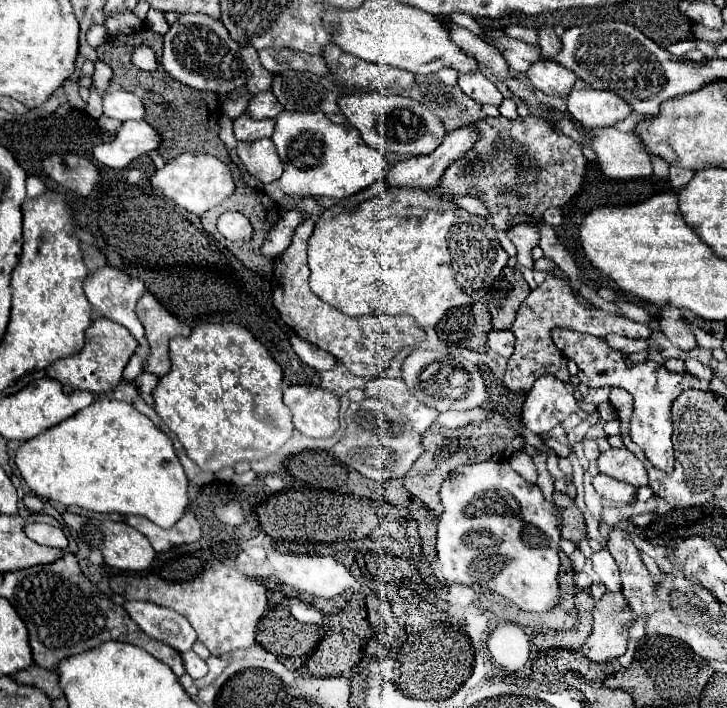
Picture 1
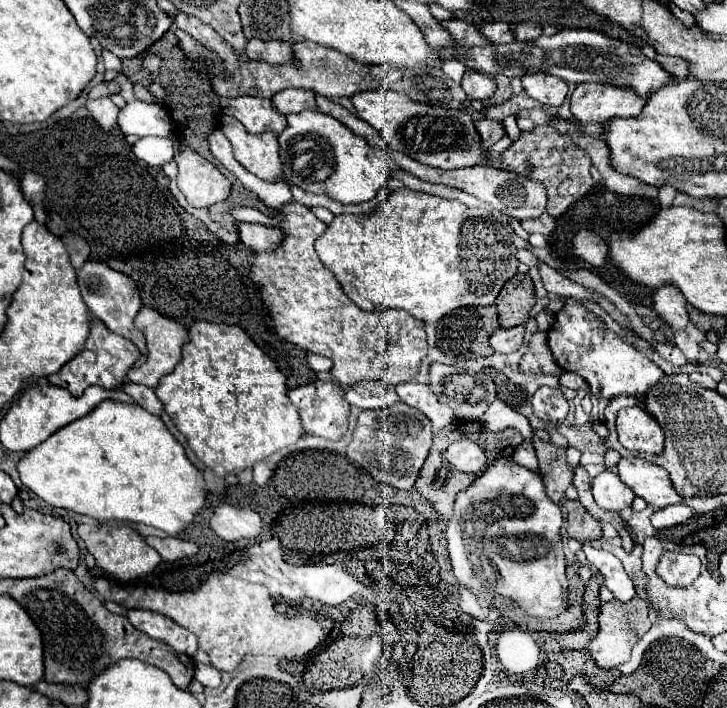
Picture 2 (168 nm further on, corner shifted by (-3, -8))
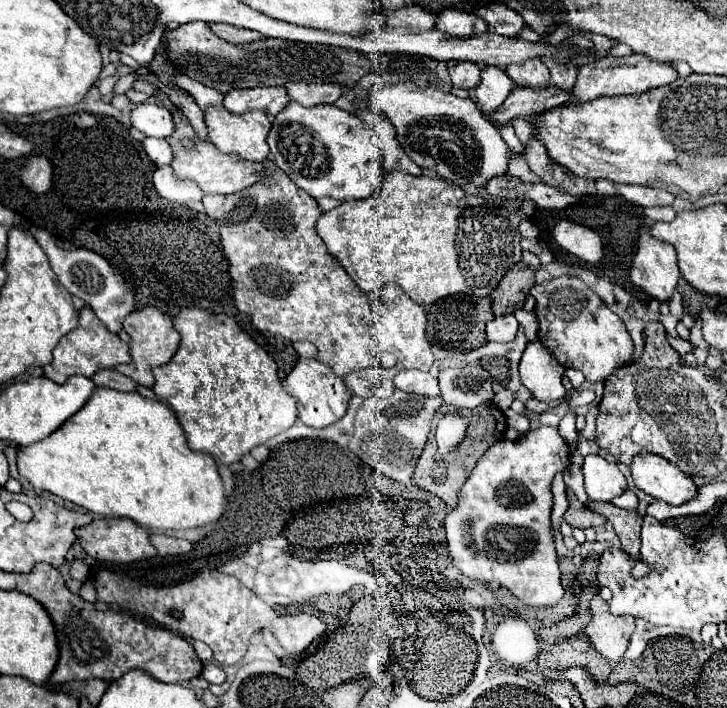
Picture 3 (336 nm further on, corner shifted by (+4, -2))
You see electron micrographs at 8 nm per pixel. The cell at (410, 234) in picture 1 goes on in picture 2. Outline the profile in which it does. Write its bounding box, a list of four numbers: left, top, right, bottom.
[316,187,520,323]

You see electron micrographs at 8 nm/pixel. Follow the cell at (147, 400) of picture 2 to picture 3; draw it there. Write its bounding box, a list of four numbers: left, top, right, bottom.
[93,369,137,391]

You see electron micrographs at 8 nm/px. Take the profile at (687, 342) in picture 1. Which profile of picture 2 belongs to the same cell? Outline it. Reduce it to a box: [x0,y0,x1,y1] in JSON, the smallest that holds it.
[654,285,688,329]

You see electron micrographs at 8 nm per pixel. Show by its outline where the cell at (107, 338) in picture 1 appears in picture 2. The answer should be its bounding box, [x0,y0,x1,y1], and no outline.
[48,319,140,397]

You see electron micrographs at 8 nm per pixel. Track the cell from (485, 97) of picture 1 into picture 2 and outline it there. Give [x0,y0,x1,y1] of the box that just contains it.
[462,71,496,101]

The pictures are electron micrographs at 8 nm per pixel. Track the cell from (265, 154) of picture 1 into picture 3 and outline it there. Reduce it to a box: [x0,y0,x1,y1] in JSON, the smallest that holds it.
[205,107,271,161]

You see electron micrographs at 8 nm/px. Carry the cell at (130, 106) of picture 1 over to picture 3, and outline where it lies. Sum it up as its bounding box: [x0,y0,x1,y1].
[131,103,173,137]

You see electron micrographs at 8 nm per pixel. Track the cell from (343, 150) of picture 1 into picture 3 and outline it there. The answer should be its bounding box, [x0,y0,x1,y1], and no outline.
[267,101,384,199]

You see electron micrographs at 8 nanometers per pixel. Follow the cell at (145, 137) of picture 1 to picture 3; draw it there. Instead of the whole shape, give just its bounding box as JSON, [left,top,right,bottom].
[143,137,173,165]

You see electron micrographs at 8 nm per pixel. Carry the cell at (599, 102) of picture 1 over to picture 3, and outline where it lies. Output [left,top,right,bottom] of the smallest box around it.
[573,55,677,103]

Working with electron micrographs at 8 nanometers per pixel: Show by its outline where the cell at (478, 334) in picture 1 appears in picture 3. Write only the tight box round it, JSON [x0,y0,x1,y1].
[427,293,493,353]

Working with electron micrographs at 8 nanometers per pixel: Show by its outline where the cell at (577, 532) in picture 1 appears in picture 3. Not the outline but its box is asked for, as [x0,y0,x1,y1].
[563,489,605,529]

